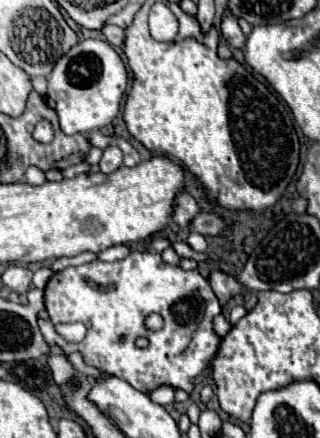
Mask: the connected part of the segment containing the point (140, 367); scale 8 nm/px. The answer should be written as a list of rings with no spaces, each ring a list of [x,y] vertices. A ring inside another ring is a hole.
[[[131,251],[131,255],[121,261],[93,261],[55,273],[45,285],[45,309],[49,319],[39,319],[39,329],[47,343],[59,345],[65,353],[79,351],[87,365],[121,377],[143,393],[151,393],[161,385],[171,385],[191,393],[195,379],[205,371],[221,341],[211,327],[211,319],[221,311],[221,307],[217,297],[211,293],[209,283],[197,271],[171,267],[159,253],[151,251]],[[85,277],[91,277],[91,281],[101,285],[111,283],[115,289],[103,293],[95,291],[85,283]],[[149,313],[163,315],[163,329],[151,333],[143,327],[143,319]],[[59,323],[83,323],[87,327],[85,339],[81,343],[65,341],[55,329]],[[195,331],[201,333],[195,345],[189,347]],[[119,335],[125,335],[125,339],[119,341]],[[139,337],[145,337],[149,345],[137,347],[135,341]]]

